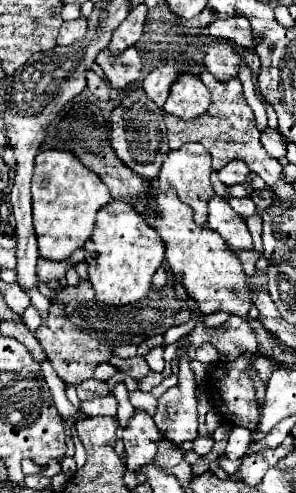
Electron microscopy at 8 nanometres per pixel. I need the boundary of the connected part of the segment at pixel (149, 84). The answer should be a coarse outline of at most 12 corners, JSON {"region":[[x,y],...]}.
{"region":[[159,64],[145,76],[143,90],[161,108],[179,70]]}

